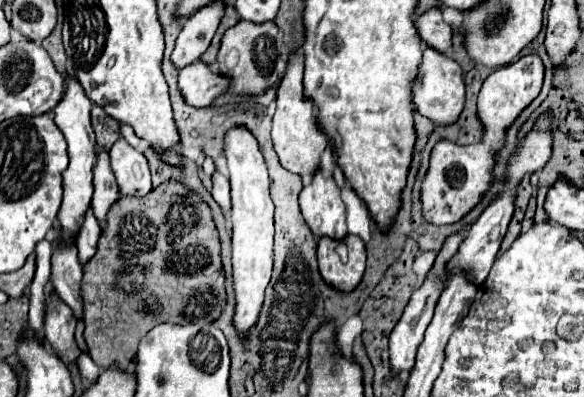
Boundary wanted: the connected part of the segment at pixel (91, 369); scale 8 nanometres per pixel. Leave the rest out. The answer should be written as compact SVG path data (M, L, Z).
M80 351L76 363L78 363L78 369L80 369L80 373L82 373L84 379L94 381L94 379L100 375L100 367L92 361L92 357L90 357L86 351Z

